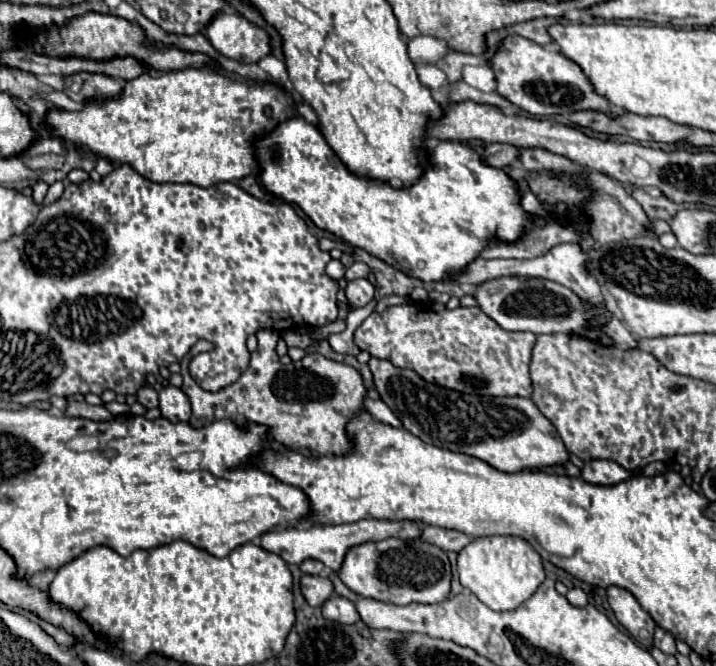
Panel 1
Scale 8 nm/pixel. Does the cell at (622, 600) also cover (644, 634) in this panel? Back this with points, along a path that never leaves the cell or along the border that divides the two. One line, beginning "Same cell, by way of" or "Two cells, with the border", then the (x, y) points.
Same cell, by way of (640, 636)

